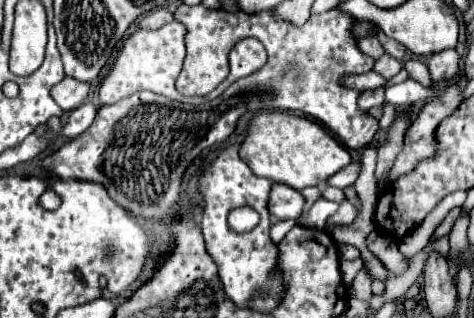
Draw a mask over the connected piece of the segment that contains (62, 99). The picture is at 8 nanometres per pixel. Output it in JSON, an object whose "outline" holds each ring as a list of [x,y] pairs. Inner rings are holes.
{"outline":[[[66,76],[62,82],[58,82],[52,88],[52,98],[64,112],[70,112],[86,102],[88,92],[90,92],[90,86],[86,82],[78,82]]]}

